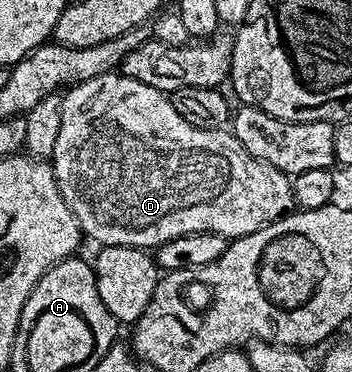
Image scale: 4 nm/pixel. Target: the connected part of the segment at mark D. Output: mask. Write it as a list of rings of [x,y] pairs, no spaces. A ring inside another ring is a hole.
[[[119,73],[90,77],[90,81],[82,81],[68,87],[60,104],[62,105],[62,125],[58,125],[58,142],[54,144],[54,153],[50,160],[52,172],[66,205],[70,205],[78,221],[81,232],[87,238],[89,235],[90,238],[97,239],[97,244],[106,247],[126,245],[155,249],[161,247],[166,241],[174,241],[174,237],[187,235],[223,235],[225,239],[231,241],[254,233],[270,225],[275,219],[283,219],[293,210],[292,179],[289,176],[274,169],[274,165],[263,163],[262,160],[253,157],[238,142],[231,130],[190,125],[190,121],[186,121],[186,117],[182,117],[178,114],[178,109],[174,109],[171,98],[165,92],[150,89],[150,85],[142,85],[142,81],[134,81],[134,77],[126,77]]]

